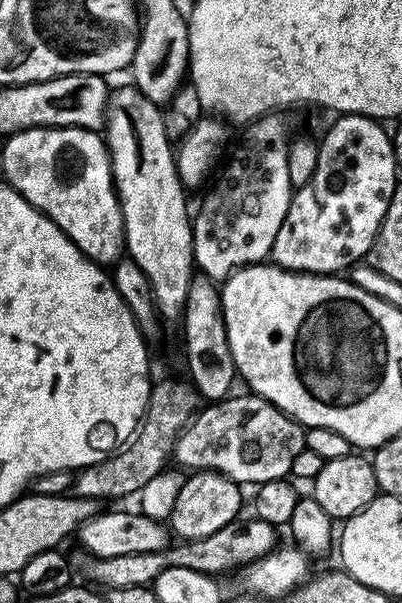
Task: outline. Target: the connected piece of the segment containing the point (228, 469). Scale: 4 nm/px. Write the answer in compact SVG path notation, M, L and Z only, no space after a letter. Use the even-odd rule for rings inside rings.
M252 392L244 393L238 398L230 396L198 409L189 425L177 437L171 455L172 461L186 466L186 471L221 474L224 478L229 478L238 484L246 484L245 482L260 484L284 479L289 474L295 456L299 456L299 452L305 449L305 430L301 423L287 417L279 408L275 408L275 404L263 400Z

